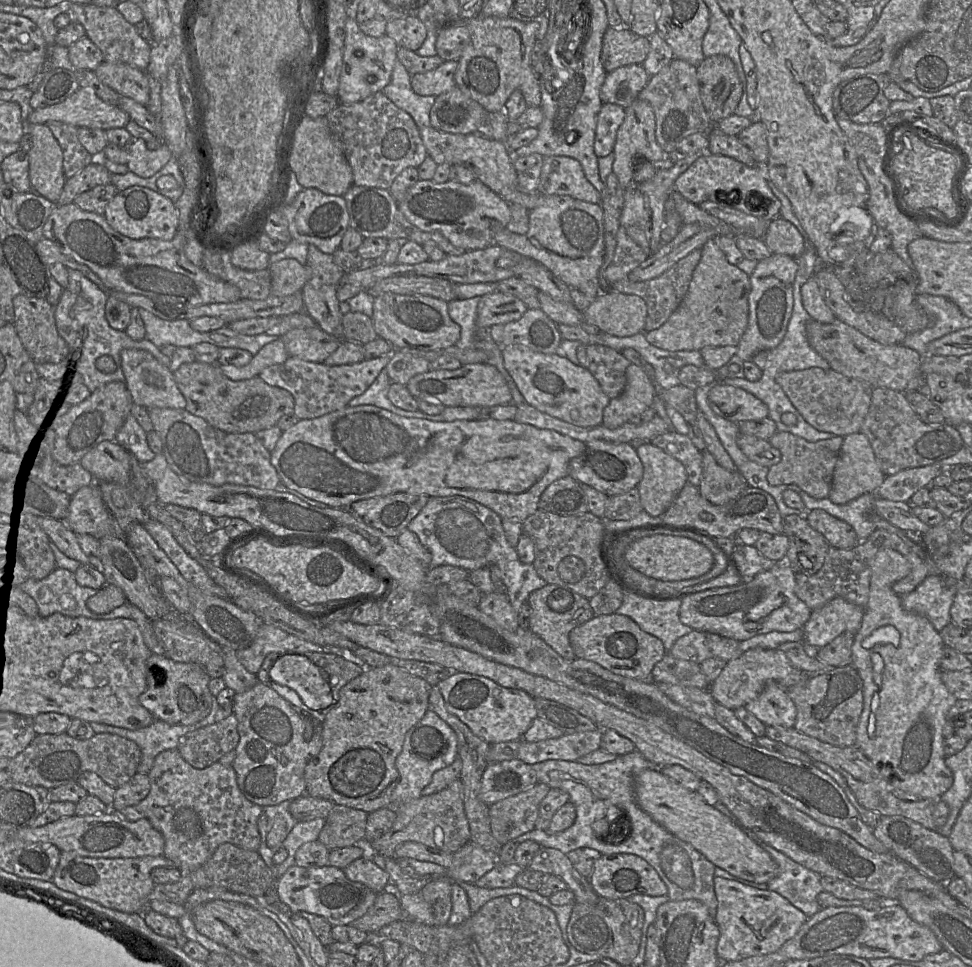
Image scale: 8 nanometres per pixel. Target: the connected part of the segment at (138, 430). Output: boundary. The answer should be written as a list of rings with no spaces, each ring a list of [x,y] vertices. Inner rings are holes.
[[[131,414],[118,431],[115,441],[141,463],[149,462],[156,456],[148,446],[147,433]]]

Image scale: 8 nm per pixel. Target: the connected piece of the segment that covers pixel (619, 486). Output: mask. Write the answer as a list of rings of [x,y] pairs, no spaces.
[[[592,440],[585,443],[585,450],[571,459],[569,475],[581,484],[588,485],[607,496],[621,495],[636,488],[643,477],[643,465],[630,443],[611,443]]]

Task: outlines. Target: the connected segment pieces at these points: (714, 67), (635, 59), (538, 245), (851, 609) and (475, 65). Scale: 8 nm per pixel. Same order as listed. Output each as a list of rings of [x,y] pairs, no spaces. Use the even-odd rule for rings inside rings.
[[[723,55],[705,57],[697,67],[700,96],[713,124],[735,114],[742,88],[734,62]]]
[[[609,26],[603,36],[601,62],[608,73],[629,64],[643,64],[649,51],[649,37],[634,33],[628,26]]]
[[[542,195],[538,206],[529,211],[529,229],[525,235],[513,233],[505,228],[496,233],[494,242],[502,248],[544,265],[571,289],[577,289],[589,299],[594,300],[601,293],[600,267],[605,254],[603,215],[600,204],[589,203],[570,196]]]
[[[836,597],[812,611],[804,625],[803,643],[820,649],[843,632],[853,635],[859,630],[864,609]]]
[[[483,14],[467,20],[466,24],[470,41],[458,59],[454,75],[456,86],[488,113],[502,109],[516,89],[521,91],[528,107],[540,107],[540,85],[531,66],[531,53],[540,24],[523,22],[511,16],[500,18]]]

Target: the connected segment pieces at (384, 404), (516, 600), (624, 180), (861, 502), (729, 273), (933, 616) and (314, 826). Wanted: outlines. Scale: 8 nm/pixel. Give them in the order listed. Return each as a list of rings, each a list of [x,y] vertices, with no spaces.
[[[386,367],[380,372],[371,386],[361,395],[354,397],[348,406],[375,405],[386,409],[399,416],[408,418],[428,419],[432,421],[442,421],[443,417],[435,417],[426,414],[420,410],[406,411],[396,407],[388,398],[388,390],[391,385],[391,379],[387,373]]]
[[[463,496],[430,497],[407,529],[416,534],[431,553],[429,569],[451,565],[471,572],[488,565],[497,566],[505,593],[517,615],[530,593],[547,585],[533,564],[524,564],[519,560],[516,548],[506,538],[501,517],[474,500]]]
[[[637,98],[625,109],[625,112],[625,119],[616,135],[613,149],[615,160],[612,165],[612,171],[617,176],[623,189],[626,189],[633,181],[634,162],[637,158],[644,158],[653,163],[664,160],[667,156],[656,140],[656,120],[651,105],[648,102]]]
[[[789,484],[787,487],[800,495],[806,511],[822,509],[848,523],[856,532],[859,542],[866,540],[876,530],[870,520],[870,514],[873,512],[873,505],[877,498],[876,493],[863,494],[846,504],[834,504],[828,498],[815,499],[811,497],[795,484]]]
[[[709,239],[702,247],[702,256],[696,266],[688,291],[678,308],[659,328],[646,332],[650,344],[668,351],[700,351],[708,346],[737,346],[748,326],[750,276],[737,265],[730,264],[717,244],[717,239]]]
[[[941,575],[927,576],[912,592],[900,596],[902,607],[908,612],[926,617],[933,627],[940,632],[951,622],[950,608],[956,591],[949,583],[950,579]]]
[[[316,818],[310,821],[297,822],[282,843],[288,851],[288,857],[280,865],[274,867],[274,876],[282,876],[295,864],[295,853],[305,843],[318,841],[319,834],[325,824],[325,819]]]

